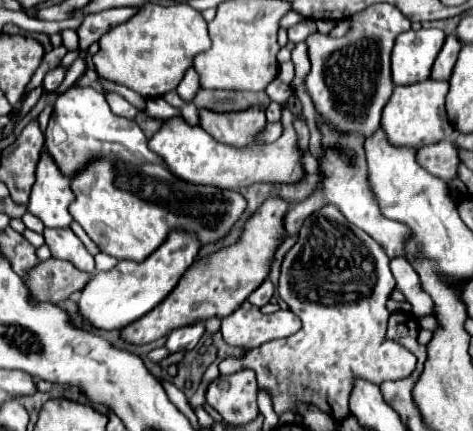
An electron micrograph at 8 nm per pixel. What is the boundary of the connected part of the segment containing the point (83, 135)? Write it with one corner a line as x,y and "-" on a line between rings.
70,87
66,93
58,95
58,101
54,105
54,111
52,111
52,117
50,117
50,123
46,129
46,149
52,155
52,159
56,161
58,169
70,179
74,175
78,175
78,171
82,171
90,161
98,159
98,155
110,155
110,153
118,155
118,159
134,163
134,165
142,165
142,163
164,165
162,161
158,161
158,155
154,155
154,151
150,151
148,139
142,133
142,129
136,125
136,121
114,115
106,103
104,93
100,93
92,87

